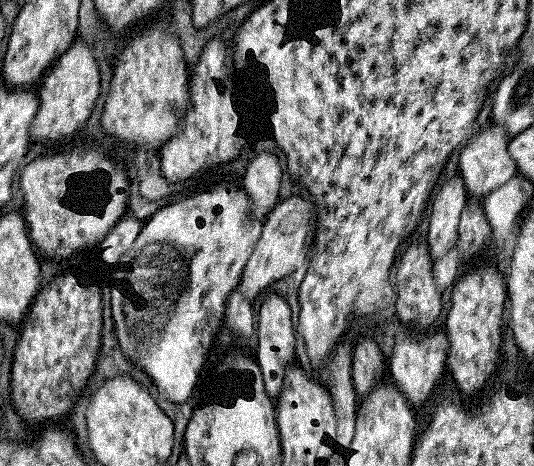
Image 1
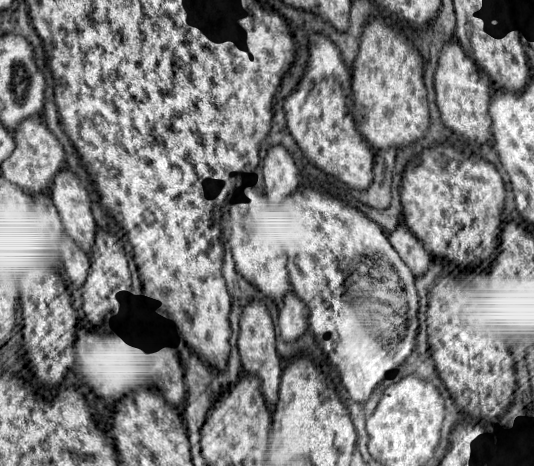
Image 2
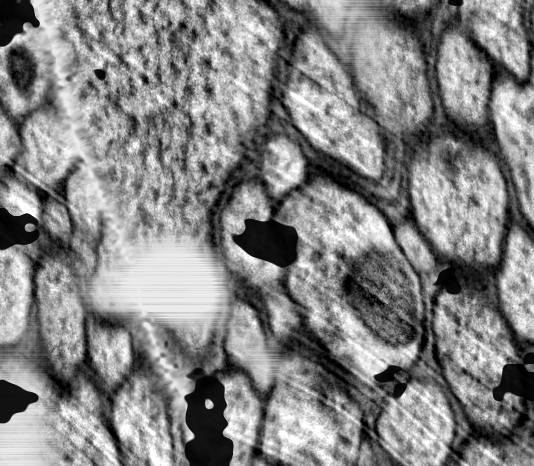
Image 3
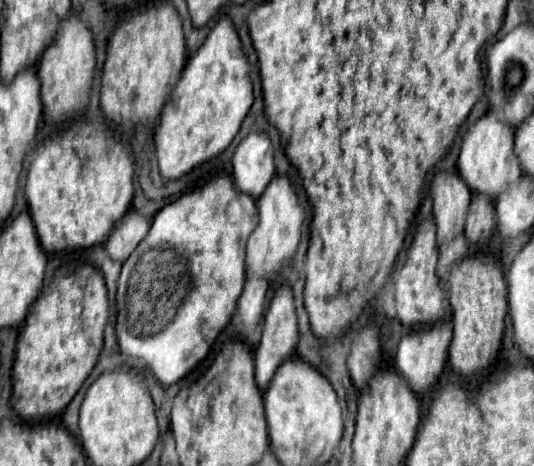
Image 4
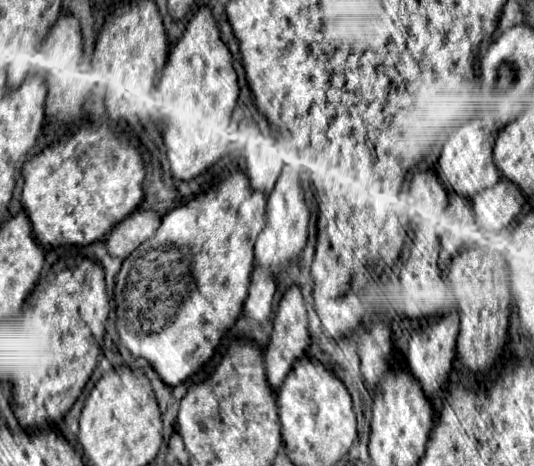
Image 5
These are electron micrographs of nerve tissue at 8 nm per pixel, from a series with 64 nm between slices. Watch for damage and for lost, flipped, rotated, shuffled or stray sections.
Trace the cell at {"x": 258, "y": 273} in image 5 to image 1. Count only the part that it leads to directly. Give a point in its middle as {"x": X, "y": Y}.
{"x": 238, "y": 318}

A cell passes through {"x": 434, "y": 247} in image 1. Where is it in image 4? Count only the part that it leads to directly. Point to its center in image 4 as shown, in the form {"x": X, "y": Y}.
{"x": 451, "y": 195}

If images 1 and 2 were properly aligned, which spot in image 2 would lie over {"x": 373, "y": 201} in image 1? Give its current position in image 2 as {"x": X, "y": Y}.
{"x": 163, "y": 191}

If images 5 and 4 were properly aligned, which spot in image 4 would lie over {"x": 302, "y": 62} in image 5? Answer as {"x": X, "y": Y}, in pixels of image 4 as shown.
{"x": 314, "y": 75}

